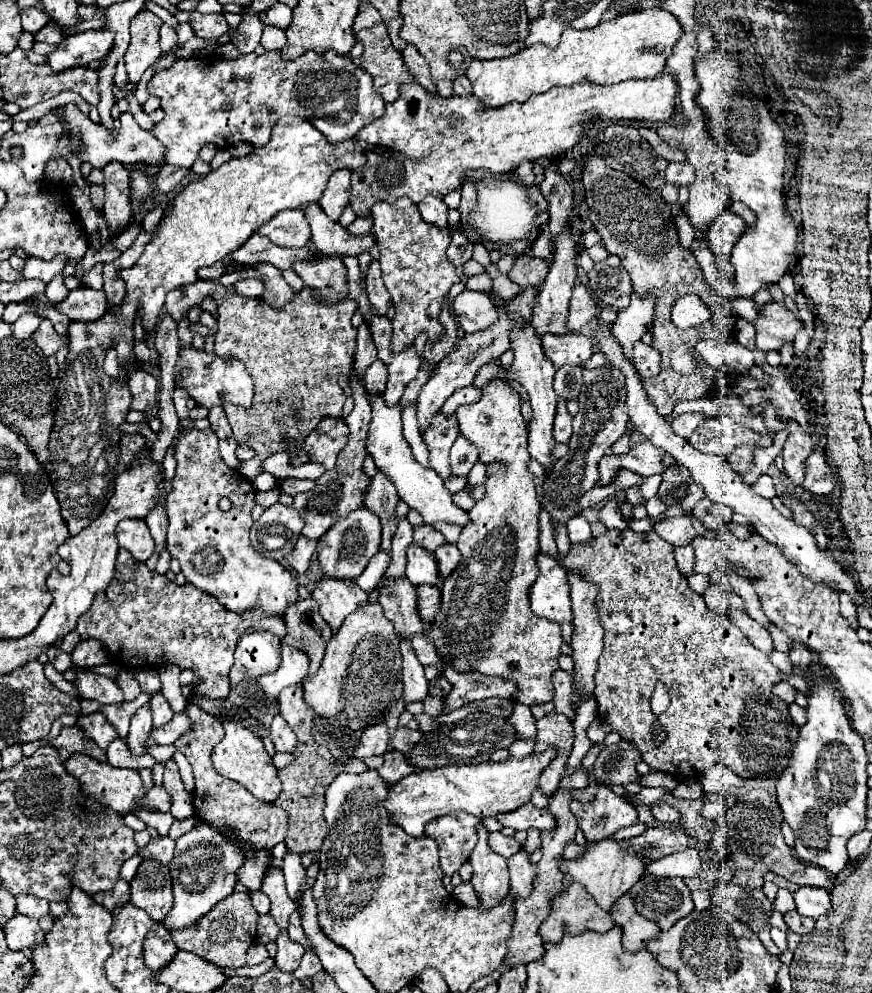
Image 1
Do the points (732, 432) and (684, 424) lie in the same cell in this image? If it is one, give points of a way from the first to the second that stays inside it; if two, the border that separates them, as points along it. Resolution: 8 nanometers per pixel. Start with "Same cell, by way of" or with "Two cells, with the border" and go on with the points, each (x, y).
Two cells, with the border (688, 440), (689, 437), (692, 435), (692, 432), (696, 431), (697, 427), (699, 427), (700, 424), (703, 424), (706, 418)

